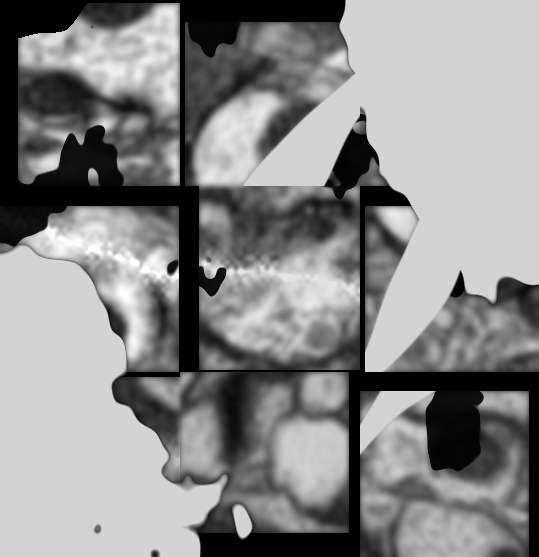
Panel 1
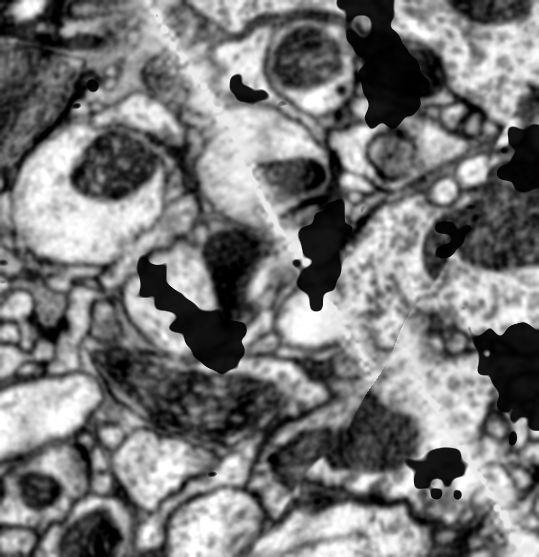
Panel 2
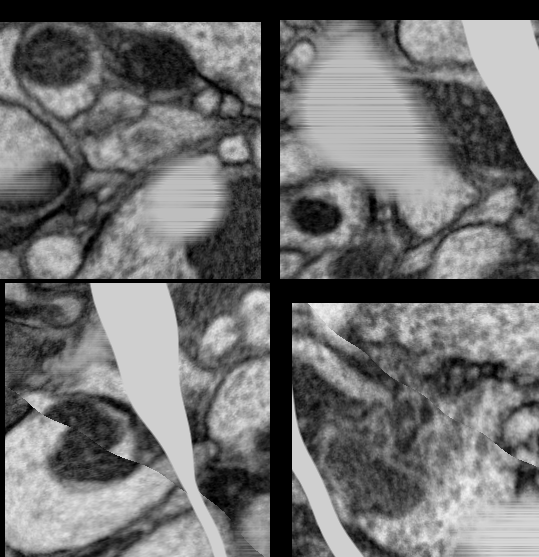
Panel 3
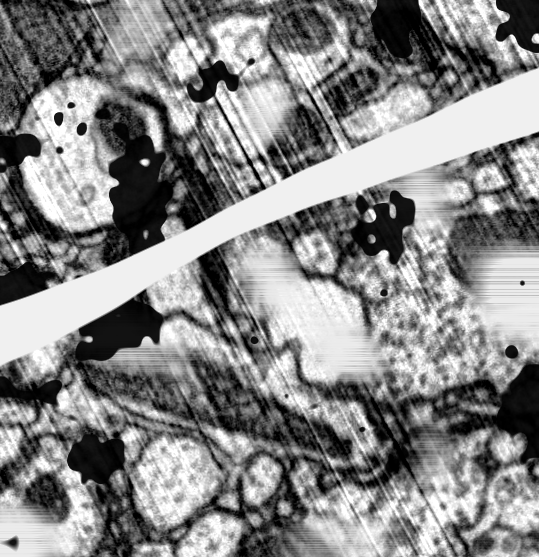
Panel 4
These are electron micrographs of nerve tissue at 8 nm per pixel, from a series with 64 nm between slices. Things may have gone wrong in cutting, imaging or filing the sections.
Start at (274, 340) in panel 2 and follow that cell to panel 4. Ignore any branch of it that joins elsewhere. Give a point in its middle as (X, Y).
(238, 329)

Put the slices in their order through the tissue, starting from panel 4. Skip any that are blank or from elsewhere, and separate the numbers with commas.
4, 1, 3, 2

